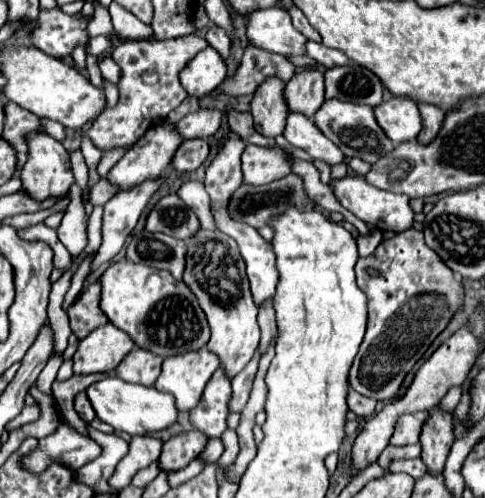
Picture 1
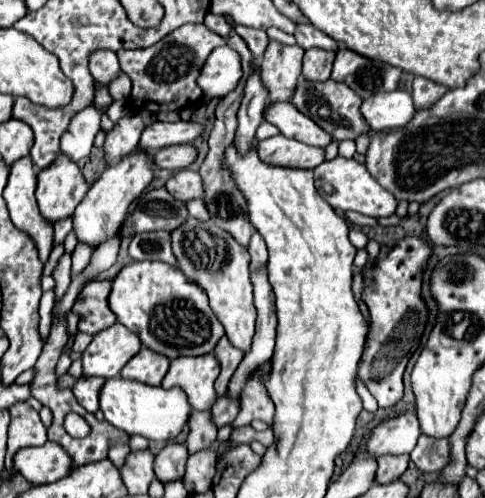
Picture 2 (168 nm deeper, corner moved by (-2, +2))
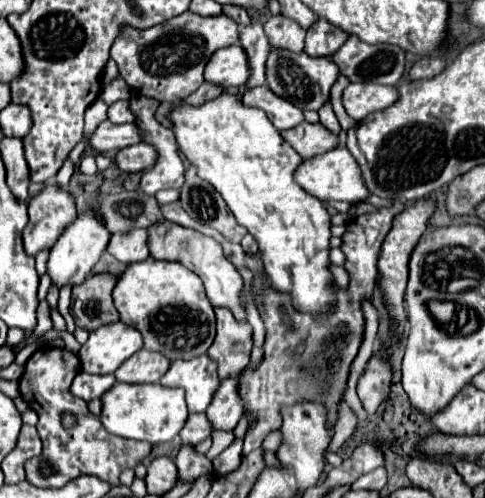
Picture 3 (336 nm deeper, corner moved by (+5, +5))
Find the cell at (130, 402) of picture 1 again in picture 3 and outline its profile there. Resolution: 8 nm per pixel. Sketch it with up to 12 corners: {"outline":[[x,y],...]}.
{"outline":[[121,384],[103,394],[109,434],[169,442],[187,420],[185,392]]}

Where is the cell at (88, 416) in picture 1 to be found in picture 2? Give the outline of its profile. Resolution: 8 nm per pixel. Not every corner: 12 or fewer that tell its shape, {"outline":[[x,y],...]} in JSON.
{"outline":[[80,377],[72,393],[88,413],[98,411],[102,377]]}

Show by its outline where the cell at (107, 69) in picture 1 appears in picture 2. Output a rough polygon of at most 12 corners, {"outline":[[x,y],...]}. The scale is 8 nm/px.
{"outline":[[124,71],[108,83],[114,101],[130,95],[130,77]]}

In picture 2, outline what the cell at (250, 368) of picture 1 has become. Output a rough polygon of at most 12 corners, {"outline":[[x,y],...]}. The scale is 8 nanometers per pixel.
{"outline":[[240,397],[216,399],[212,419],[218,427],[232,423],[240,411]]}

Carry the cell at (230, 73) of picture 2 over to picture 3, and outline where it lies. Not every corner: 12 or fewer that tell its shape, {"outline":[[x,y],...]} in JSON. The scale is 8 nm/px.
{"outline":[[239,44],[217,50],[205,80],[237,88],[249,80],[249,60]]}

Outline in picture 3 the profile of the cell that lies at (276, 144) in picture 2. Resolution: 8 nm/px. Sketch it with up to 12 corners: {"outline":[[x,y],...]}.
{"outline":[[301,122],[283,136],[301,158],[337,146],[337,134],[319,124]]}

